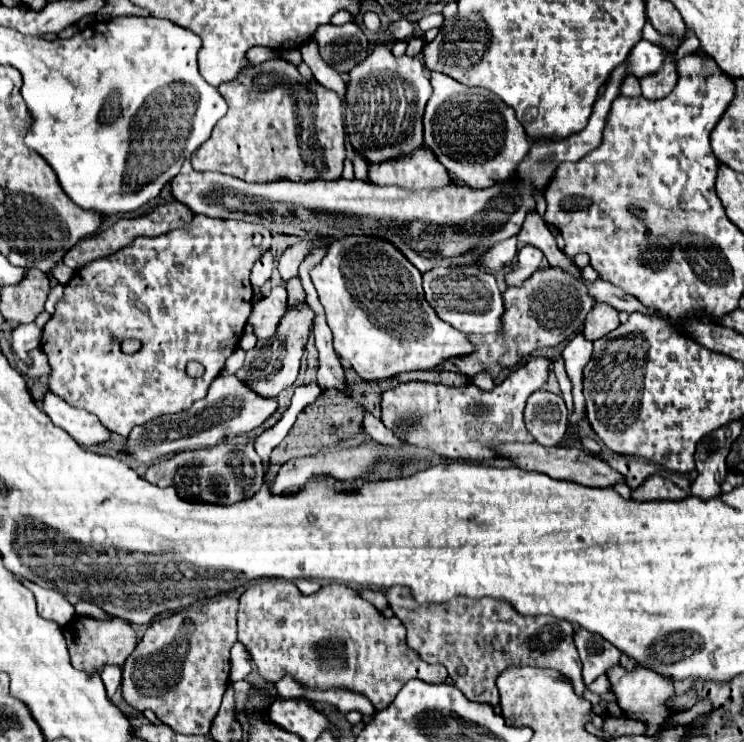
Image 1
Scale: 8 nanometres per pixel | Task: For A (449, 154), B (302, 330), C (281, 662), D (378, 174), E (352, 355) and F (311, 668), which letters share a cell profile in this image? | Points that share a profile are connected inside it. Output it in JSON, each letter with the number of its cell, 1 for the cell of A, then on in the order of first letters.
{"A":1,"B":2,"C":3,"D":4,"E":5,"F":3}

